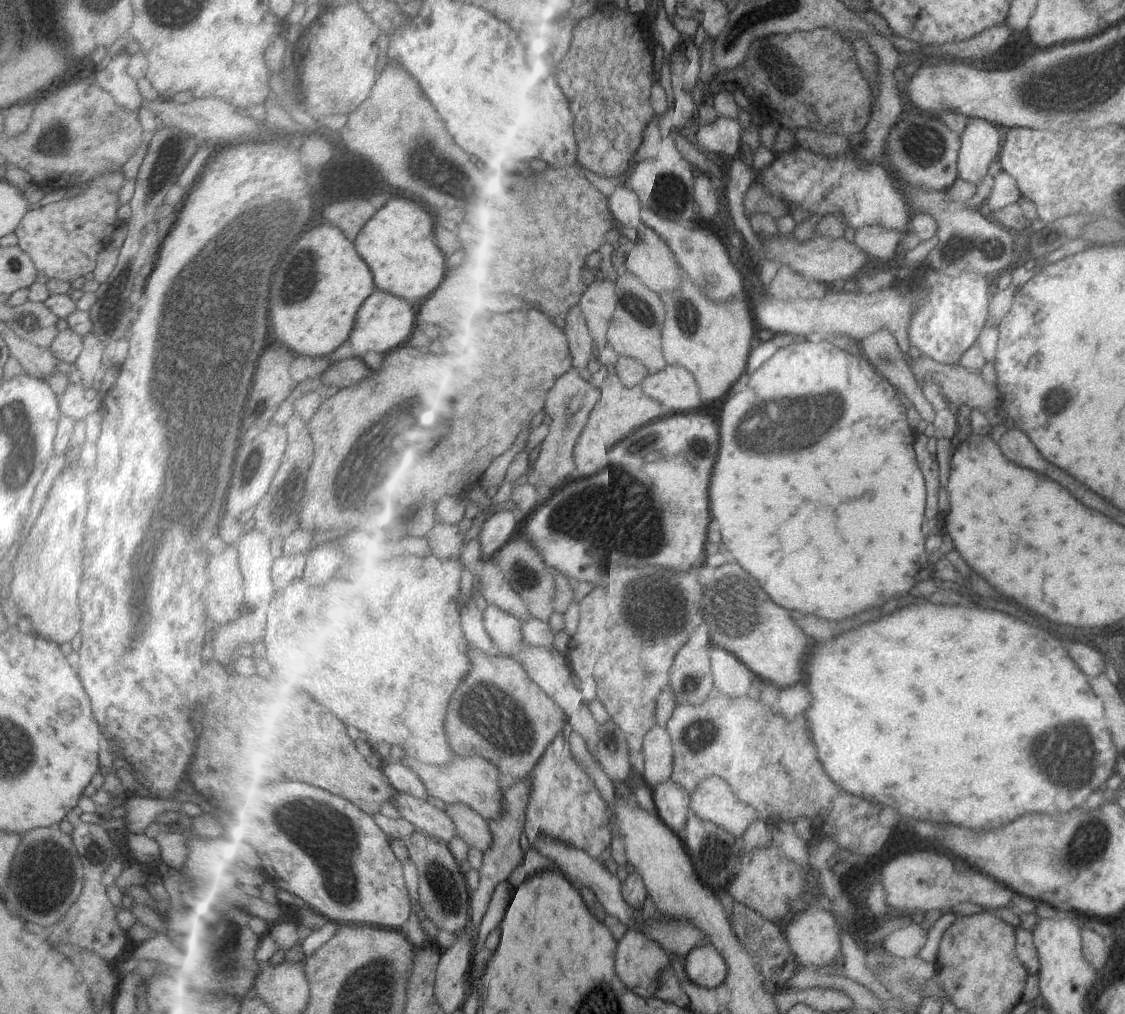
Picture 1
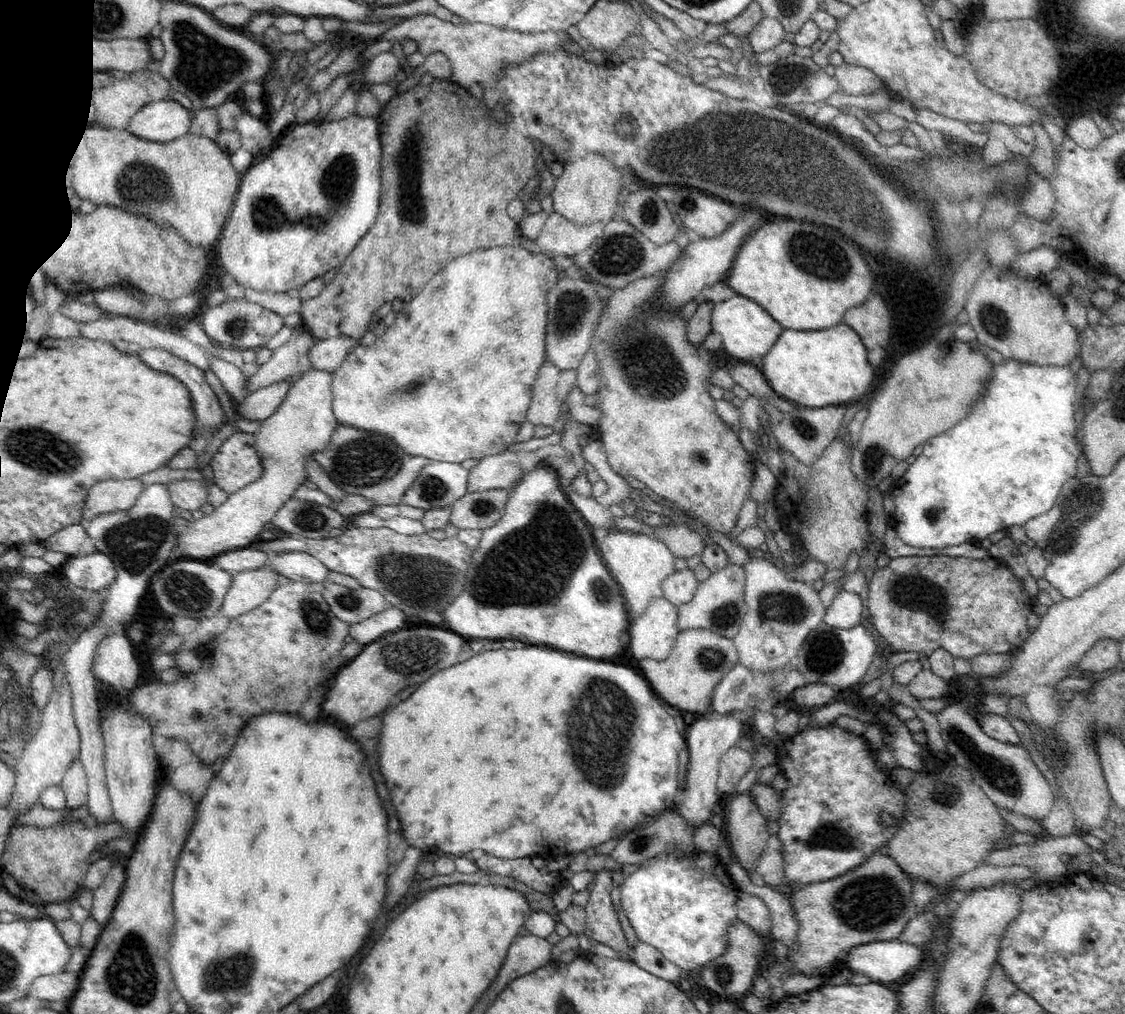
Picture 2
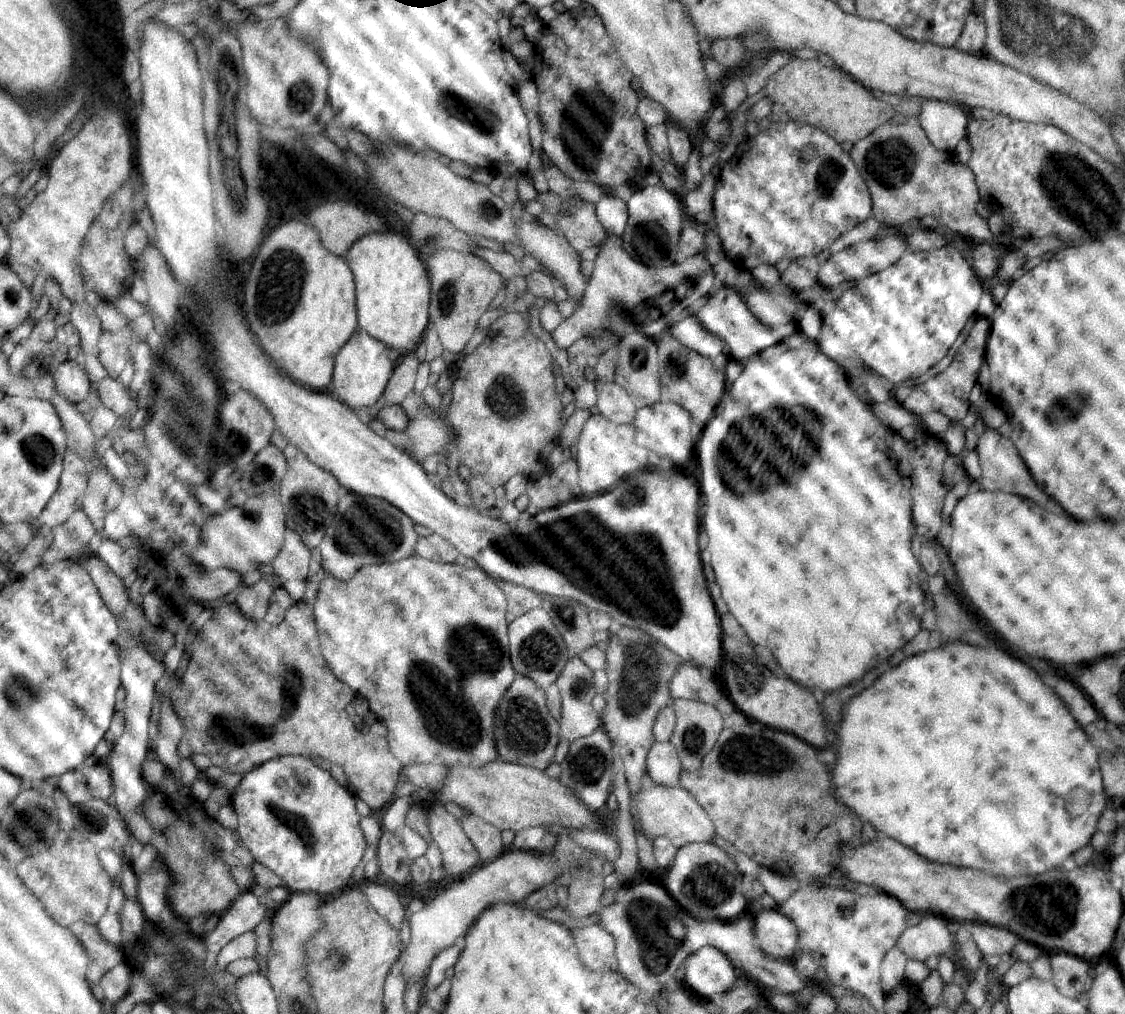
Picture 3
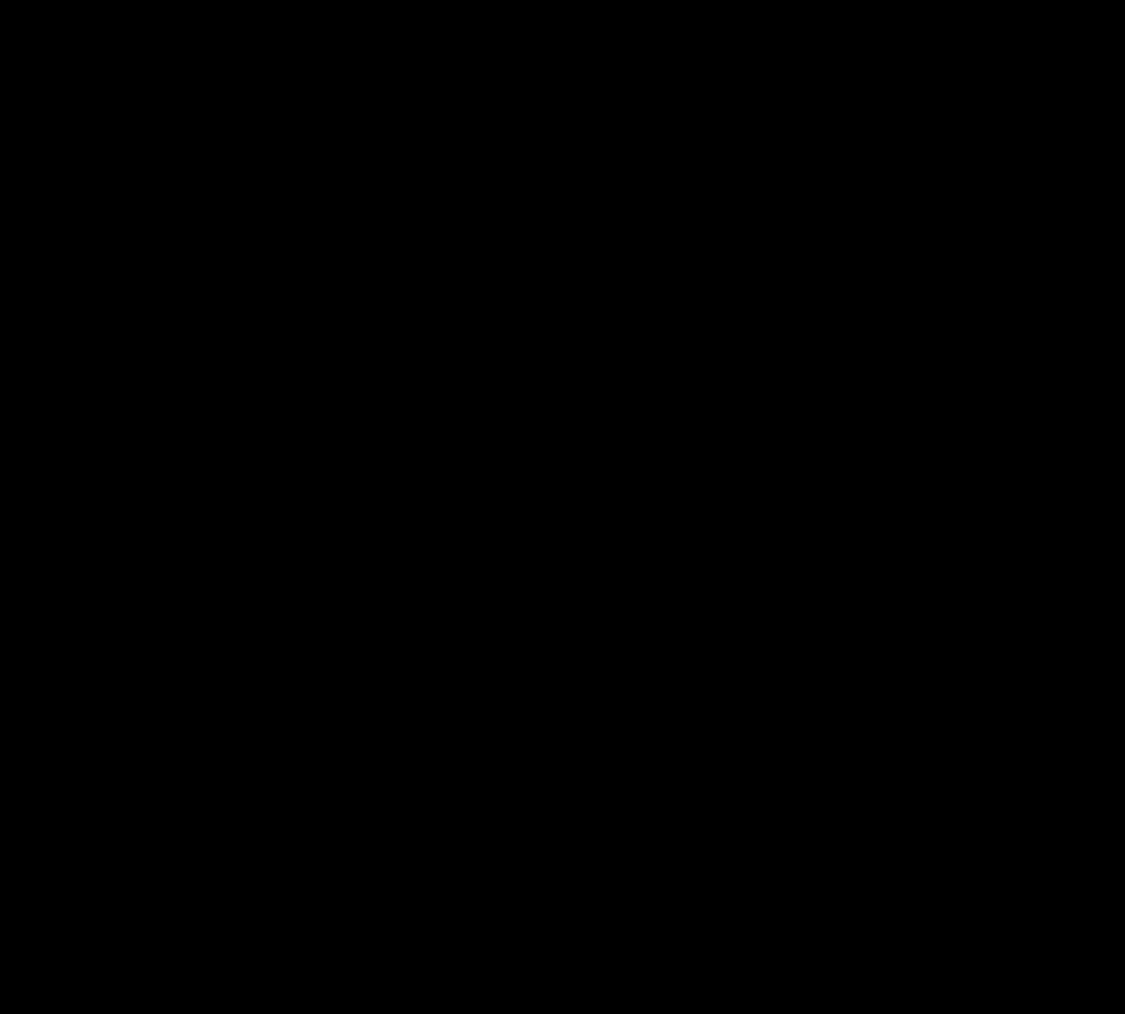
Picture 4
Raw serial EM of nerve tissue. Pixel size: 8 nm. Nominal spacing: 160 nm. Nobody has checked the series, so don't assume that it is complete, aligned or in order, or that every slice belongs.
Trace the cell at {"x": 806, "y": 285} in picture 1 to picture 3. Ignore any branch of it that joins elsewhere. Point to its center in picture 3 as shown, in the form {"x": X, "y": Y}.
{"x": 771, "y": 308}

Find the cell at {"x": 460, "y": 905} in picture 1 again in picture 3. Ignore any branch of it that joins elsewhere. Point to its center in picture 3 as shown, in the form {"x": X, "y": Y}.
{"x": 393, "y": 859}

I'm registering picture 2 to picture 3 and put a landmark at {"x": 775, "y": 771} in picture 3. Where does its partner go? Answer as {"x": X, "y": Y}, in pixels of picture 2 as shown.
{"x": 297, "y": 667}

